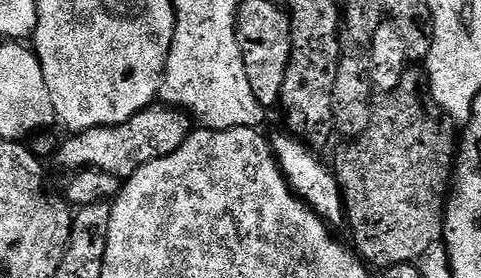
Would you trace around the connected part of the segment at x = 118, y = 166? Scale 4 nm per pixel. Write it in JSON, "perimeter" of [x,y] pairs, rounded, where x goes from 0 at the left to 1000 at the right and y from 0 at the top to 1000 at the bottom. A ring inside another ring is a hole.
{"perimeter":[[[318,371],[252,450],[204,457],[143,489],[143,507],[123,525],[121,568],[125,565],[125,594],[133,608],[210,608],[239,637],[264,644],[304,601],[304,586],[320,586],[320,572],[345,572],[345,558],[362,558],[362,543],[370,543],[370,529],[387,514],[391,482],[401,464],[403,439],[385,396]]]}

